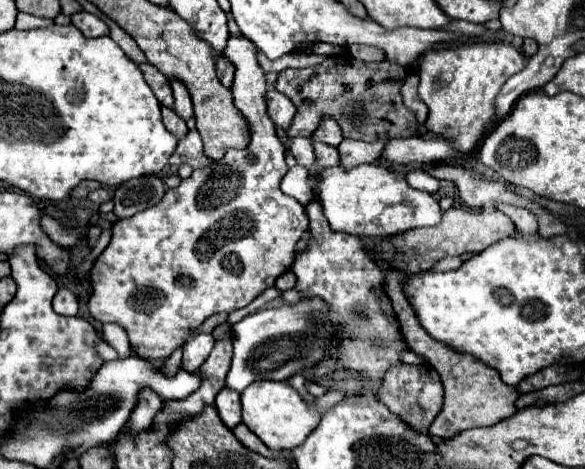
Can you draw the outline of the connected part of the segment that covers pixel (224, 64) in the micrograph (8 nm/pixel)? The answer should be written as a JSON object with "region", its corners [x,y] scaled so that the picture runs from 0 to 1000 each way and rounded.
{"region":[[[381,115],[371,119],[371,162],[374,162],[374,171],[378,171],[381,183],[395,188],[398,162],[402,162],[402,141],[398,141],[395,128],[388,128],[388,119],[381,119]]]}

